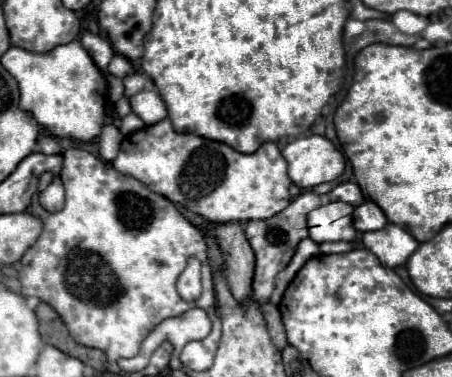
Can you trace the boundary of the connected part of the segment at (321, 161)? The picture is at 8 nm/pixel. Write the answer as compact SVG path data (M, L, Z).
M319 134L289 142L283 148L283 156L289 164L289 178L305 190L337 180L345 170L343 154L333 146L331 140Z

